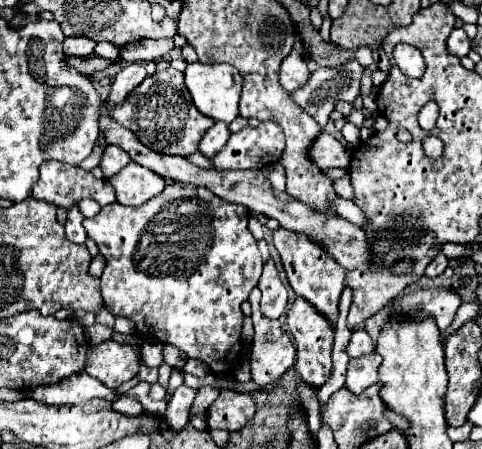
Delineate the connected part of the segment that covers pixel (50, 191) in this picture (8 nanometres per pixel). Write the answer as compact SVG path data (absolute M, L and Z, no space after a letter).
M47 160L47 162L43 162L43 166L39 170L41 170L41 176L39 176L37 184L33 186L33 190L29 194L31 198L45 200L45 202L61 206L65 210L69 210L73 204L77 204L83 198L93 198L101 206L107 206L107 204L115 202L115 190L113 190L113 186L107 180L97 180L91 172L81 170L79 166L63 164L63 162L57 162L57 160Z

